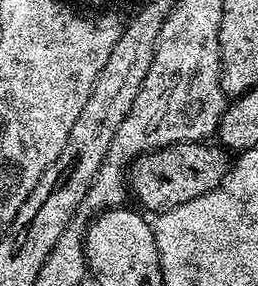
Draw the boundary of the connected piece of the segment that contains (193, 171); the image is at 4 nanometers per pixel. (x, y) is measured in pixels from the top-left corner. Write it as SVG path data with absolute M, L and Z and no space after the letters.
M178 142L135 159L128 172L131 193L152 214L159 214L216 188L230 167L227 151L210 142Z

